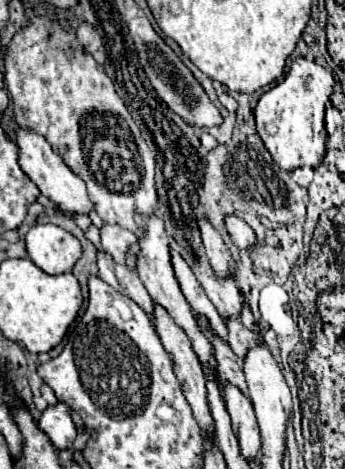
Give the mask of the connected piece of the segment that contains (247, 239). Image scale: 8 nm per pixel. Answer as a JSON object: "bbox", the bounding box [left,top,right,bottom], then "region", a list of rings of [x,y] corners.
{"bbox":[224,214,256,248],"region":[[[226,214],[224,216],[224,226],[232,238],[232,242],[238,246],[238,248],[252,248],[256,244],[256,234],[254,230],[238,216],[234,214]]]}

